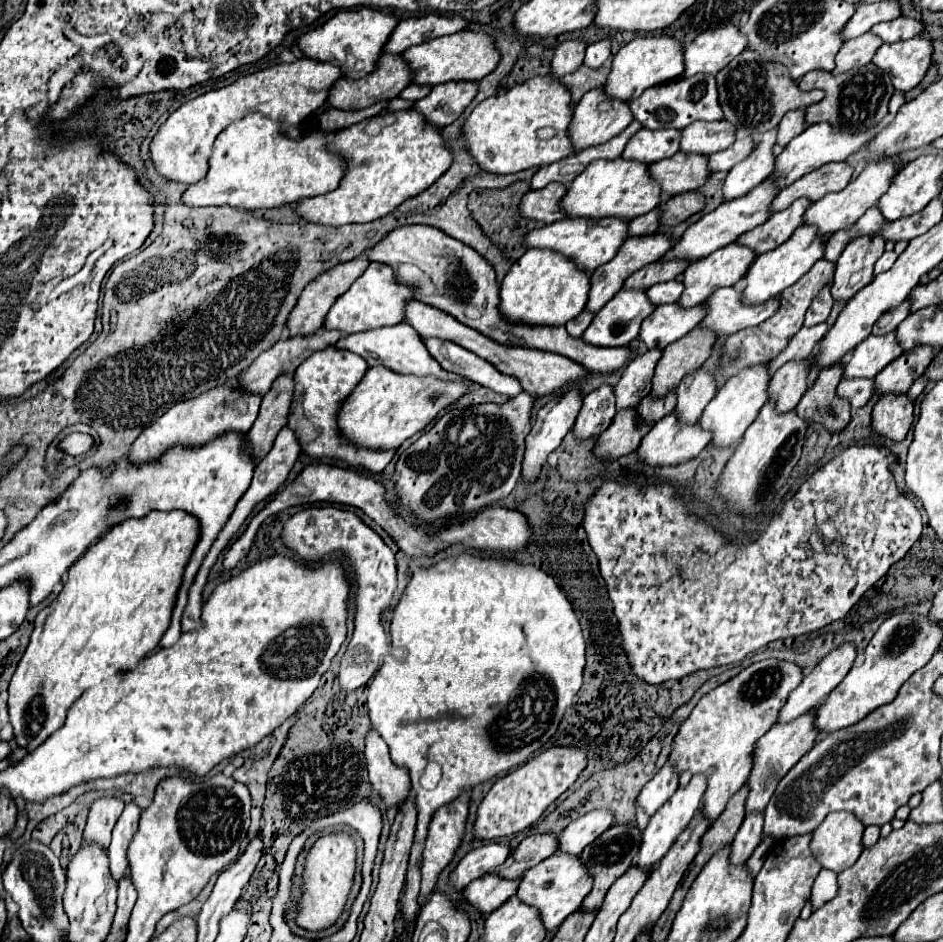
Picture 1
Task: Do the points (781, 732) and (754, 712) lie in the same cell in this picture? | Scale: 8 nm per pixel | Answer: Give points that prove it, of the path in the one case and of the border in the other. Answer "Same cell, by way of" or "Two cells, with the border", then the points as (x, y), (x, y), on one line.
Two cells, with the border (747, 782), (753, 768), (753, 753), (758, 740), (778, 722)

